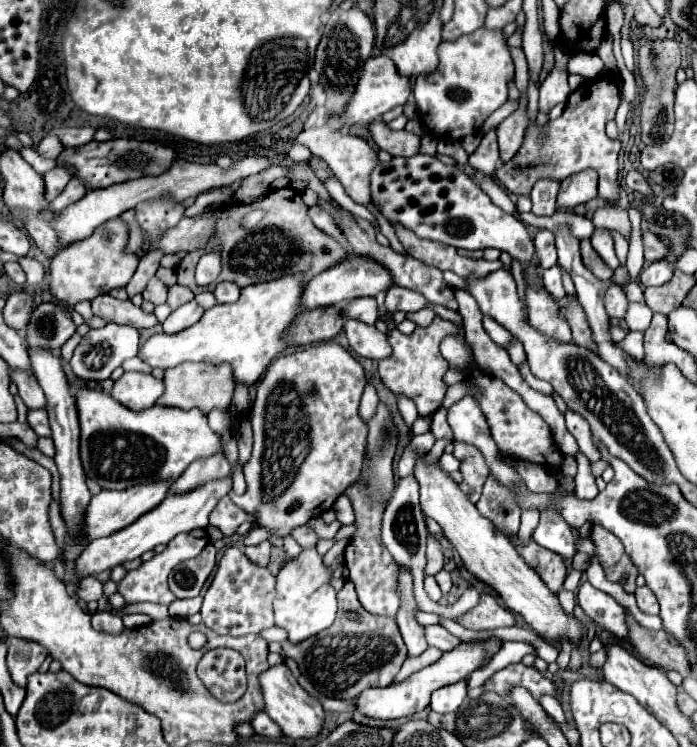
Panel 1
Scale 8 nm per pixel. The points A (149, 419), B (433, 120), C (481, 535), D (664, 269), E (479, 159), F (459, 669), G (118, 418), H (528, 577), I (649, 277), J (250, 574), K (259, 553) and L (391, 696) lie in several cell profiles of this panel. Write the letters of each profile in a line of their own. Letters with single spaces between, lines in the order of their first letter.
A G
B
C H
D I
E
F L
J
K

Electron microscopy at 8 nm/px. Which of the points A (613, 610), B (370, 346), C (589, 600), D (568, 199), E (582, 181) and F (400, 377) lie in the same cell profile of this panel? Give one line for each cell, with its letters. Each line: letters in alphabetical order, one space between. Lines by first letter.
A C
B
D E
F

